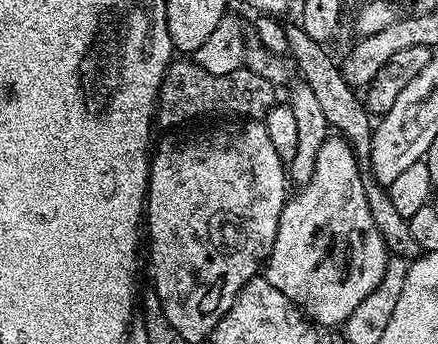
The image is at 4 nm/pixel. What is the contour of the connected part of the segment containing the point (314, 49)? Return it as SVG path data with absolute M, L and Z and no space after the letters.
M285 20L282 27L286 34L289 56L294 57L301 72L301 78L314 93L317 102L321 104L321 110L325 112L328 125L350 143L351 149L355 153L371 218L374 219L374 225L377 227L378 233L382 235L389 254L407 261L416 260L421 256L422 251L418 247L418 243L415 242L414 235L411 234L407 218L399 215L398 211L395 210L393 201L389 199L387 188L378 183L374 177L373 169L370 167L370 143L372 142L374 123L367 106L358 95L356 97L355 93L357 92L345 82L339 64L334 63L325 50L327 48L321 42L312 39L297 20Z

